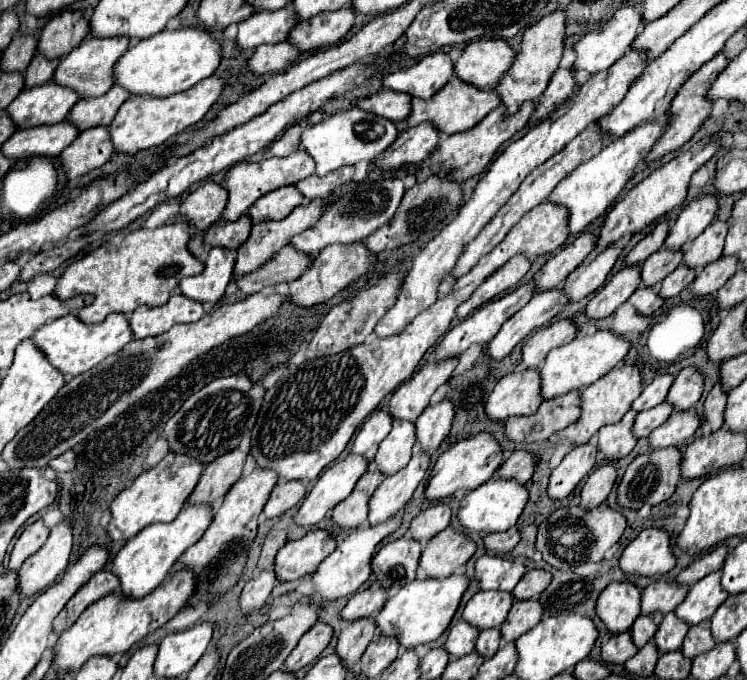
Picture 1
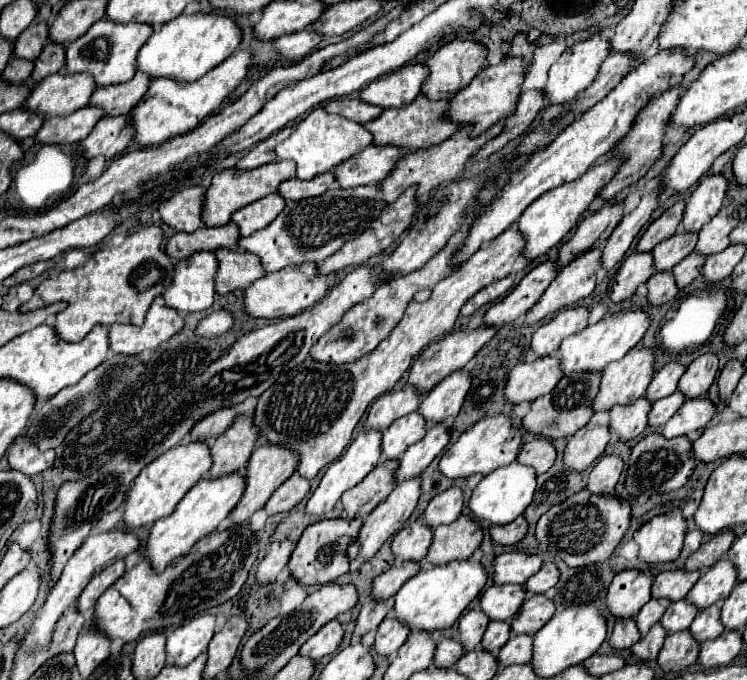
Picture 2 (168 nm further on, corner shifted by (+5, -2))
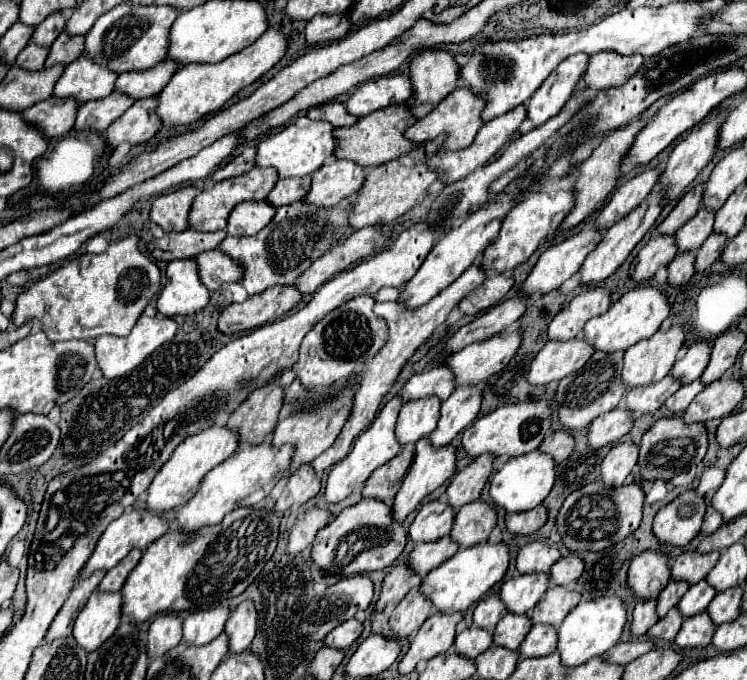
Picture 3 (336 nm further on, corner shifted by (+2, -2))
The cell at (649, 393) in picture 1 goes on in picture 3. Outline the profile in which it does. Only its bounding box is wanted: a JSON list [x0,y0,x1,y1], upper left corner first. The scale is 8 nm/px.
[672,341,712,385]

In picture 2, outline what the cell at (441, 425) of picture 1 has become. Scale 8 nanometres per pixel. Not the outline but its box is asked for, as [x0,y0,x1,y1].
[419,369,471,425]

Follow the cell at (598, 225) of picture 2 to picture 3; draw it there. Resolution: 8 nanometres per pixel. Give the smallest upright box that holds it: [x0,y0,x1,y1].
[596,169,660,231]

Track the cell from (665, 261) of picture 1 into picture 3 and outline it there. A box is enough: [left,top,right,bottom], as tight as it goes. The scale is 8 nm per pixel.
[676,209,714,251]

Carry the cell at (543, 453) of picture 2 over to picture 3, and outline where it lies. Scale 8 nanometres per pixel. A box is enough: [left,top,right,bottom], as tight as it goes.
[540,429,574,463]

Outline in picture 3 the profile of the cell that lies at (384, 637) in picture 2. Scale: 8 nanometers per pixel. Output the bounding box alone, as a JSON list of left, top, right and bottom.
[390,587,432,637]

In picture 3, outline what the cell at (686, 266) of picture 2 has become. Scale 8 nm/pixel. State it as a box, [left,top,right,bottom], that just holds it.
[696,233,728,271]

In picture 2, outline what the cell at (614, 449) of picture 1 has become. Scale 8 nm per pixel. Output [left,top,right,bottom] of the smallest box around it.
[609,397,651,441]

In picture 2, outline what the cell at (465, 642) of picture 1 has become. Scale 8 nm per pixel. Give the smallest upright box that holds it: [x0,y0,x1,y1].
[459,609,489,651]

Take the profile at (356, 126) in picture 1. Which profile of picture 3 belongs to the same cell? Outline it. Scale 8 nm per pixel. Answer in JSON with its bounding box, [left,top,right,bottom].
[256,115,334,177]

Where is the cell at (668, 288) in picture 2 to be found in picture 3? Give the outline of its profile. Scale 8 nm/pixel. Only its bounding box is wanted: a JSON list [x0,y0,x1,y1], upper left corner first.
[668,251,696,285]

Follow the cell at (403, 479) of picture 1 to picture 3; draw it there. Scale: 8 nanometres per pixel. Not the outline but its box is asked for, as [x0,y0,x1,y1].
[430,383,486,445]

